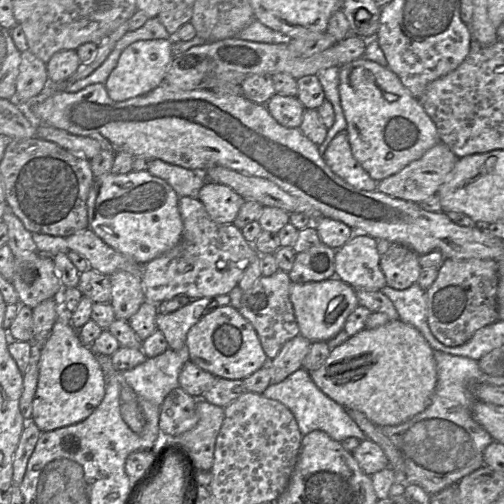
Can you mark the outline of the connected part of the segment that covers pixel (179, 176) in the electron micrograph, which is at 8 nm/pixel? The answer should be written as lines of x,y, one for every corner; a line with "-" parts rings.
152,160
147,171
166,181
179,197
198,198
200,189
207,182
203,172
196,172
162,160

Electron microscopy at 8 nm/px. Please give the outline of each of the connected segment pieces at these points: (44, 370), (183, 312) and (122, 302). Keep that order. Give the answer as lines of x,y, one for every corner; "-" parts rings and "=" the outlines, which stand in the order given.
59,303
59,306
61,307
60,316
57,318
57,320
56,320
56,322
55,322
55,324
54,324
54,326
52,328
51,333
49,334
48,338
45,340
43,349
41,351
38,384
37,384
36,393
35,393
35,396
34,396
34,399
33,399
32,418
33,418
33,421
35,422
35,424
38,426
38,428
42,432
48,432
48,431
56,430
58,428
62,428
62,427
65,427
65,426
73,425
73,424
79,423
79,422
87,419
96,410
96,408
100,405
100,403
102,402
102,400
103,400
103,398
105,396
105,392
106,392
106,377
105,377
105,374
104,374
104,372
103,372
103,370
101,368
101,365
99,363
98,355
96,355
96,353
91,349
91,347
84,345
83,342
81,341
81,339
79,337
79,334
78,334
78,331
72,326
72,324
70,322
70,314
72,314
72,313
62,312
62,305
61,305
61,303
=
228,295
192,299
188,304
174,312
168,314
158,312
156,327
163,333
168,348
184,352
189,329
210,310
223,305
229,305
=
118,271
109,276
111,283
111,305
116,319
128,321
145,300
141,276

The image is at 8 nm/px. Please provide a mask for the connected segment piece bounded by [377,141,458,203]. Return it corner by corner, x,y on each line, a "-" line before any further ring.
439,141
420,158
377,184
377,190
395,198
419,203
435,195
454,168
458,157

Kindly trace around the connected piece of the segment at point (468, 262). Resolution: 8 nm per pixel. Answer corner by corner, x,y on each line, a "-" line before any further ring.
445,259
427,293
427,320
431,332
445,346
466,343
480,328
498,320
498,262
492,259

